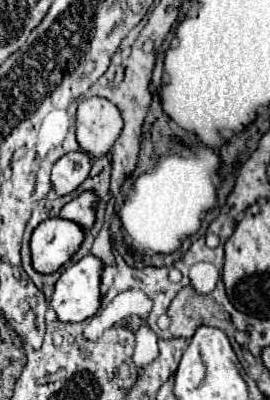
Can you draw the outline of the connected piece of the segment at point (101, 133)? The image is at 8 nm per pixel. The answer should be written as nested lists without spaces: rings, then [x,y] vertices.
[[[87,98],[79,102],[75,134],[79,148],[91,160],[99,160],[101,156],[109,154],[121,128],[123,128],[121,114],[117,106],[113,106],[109,100]]]

